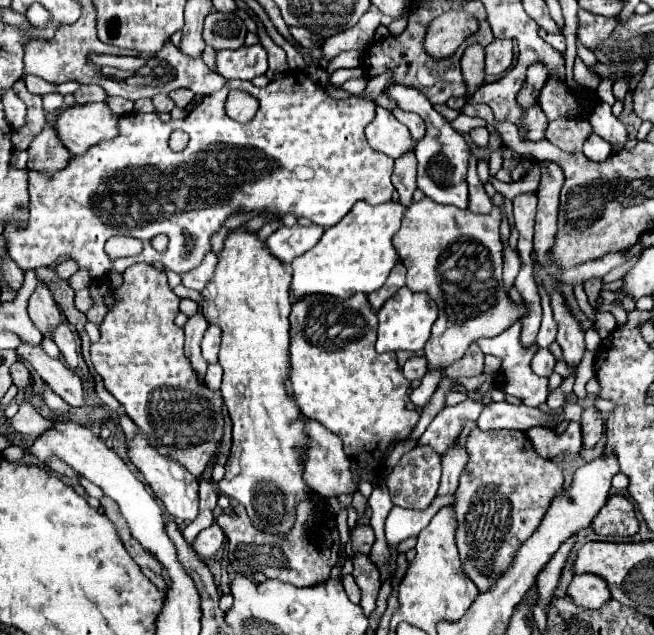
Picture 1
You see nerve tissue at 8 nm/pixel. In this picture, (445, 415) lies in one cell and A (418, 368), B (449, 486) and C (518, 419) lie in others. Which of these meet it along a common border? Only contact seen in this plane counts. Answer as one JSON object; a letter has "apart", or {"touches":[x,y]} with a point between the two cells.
{"A":"apart","B":{"touches":[449,447]},"C":{"touches":[482,410]}}

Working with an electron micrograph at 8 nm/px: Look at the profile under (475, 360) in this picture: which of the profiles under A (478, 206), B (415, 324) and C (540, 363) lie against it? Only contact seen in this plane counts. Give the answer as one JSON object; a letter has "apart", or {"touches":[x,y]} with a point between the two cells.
{"A":"apart","B":"apart","C":"apart"}

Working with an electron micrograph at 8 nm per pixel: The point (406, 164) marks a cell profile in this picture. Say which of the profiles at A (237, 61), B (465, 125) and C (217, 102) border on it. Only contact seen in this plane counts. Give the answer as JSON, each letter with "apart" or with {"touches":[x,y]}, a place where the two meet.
{"A":"apart","B":"apart","C":{"touches":[391,176]}}

